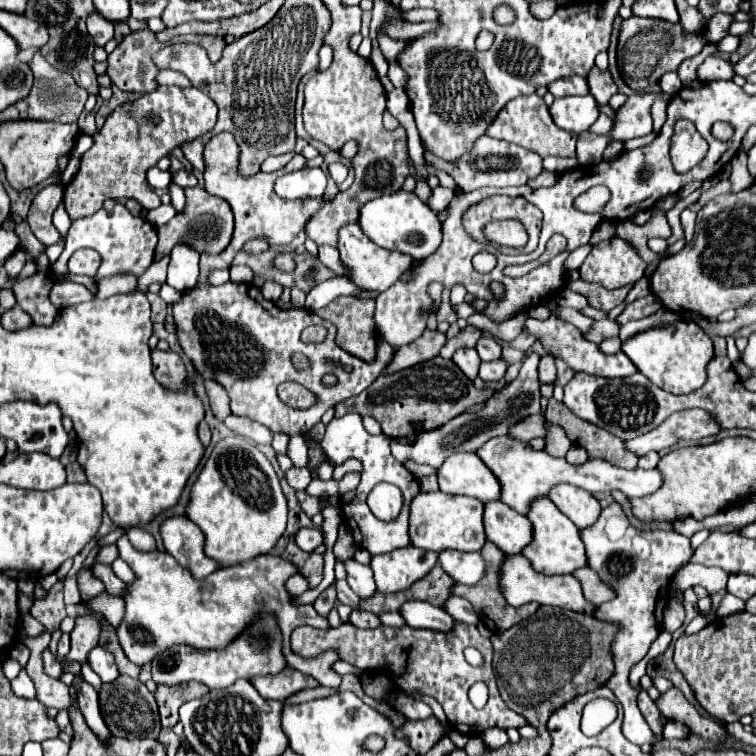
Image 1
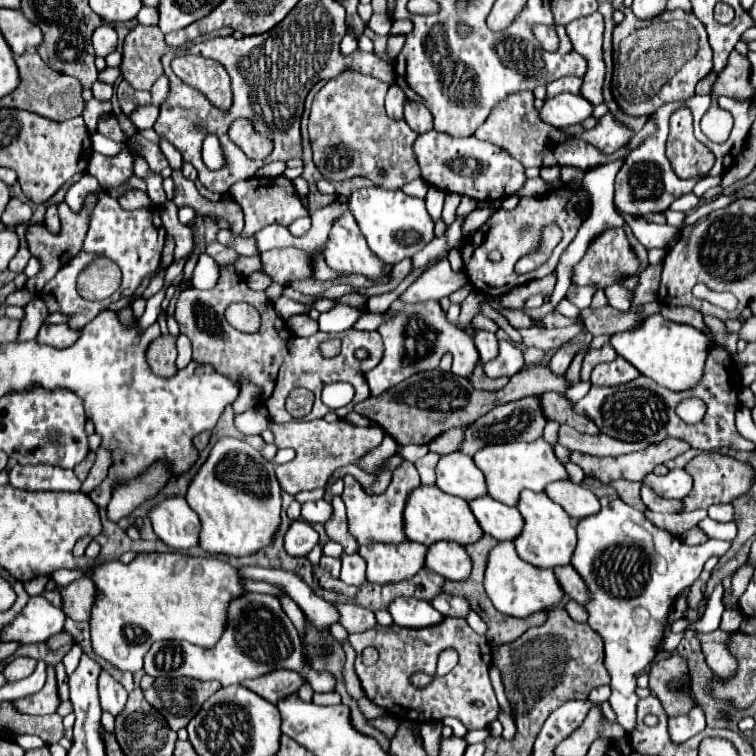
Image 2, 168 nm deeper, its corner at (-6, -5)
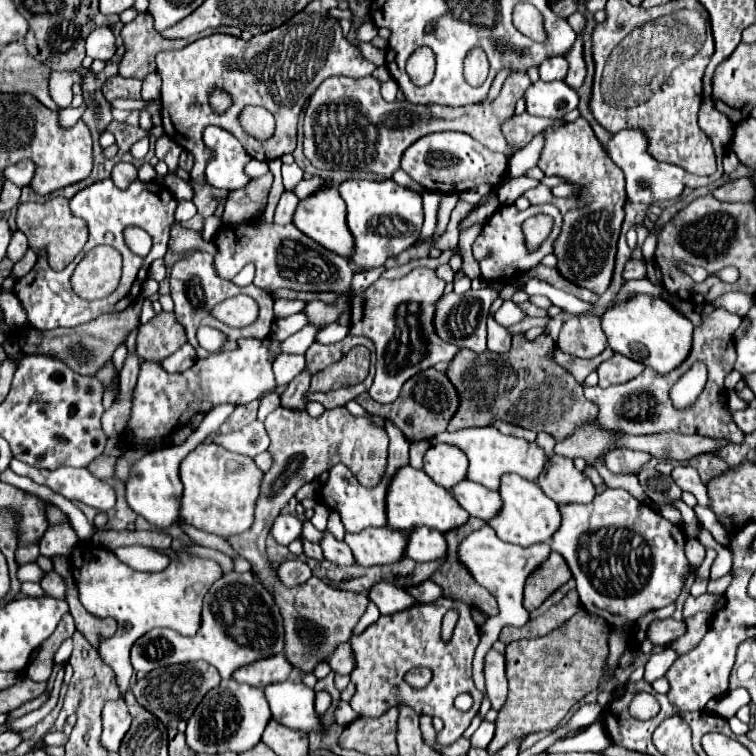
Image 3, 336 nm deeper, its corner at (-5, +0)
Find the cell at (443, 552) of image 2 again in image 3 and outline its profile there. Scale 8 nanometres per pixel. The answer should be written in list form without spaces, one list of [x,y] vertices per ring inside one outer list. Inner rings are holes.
[[[419,526],[407,534],[409,544],[405,546],[405,556],[415,562],[439,560],[447,554],[447,542],[441,532]]]

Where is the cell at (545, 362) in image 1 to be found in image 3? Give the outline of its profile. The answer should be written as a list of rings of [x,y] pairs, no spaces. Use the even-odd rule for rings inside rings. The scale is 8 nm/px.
[[[581,314],[567,320],[561,328],[557,346],[577,358],[595,358],[607,348],[605,334],[599,318],[593,314]]]

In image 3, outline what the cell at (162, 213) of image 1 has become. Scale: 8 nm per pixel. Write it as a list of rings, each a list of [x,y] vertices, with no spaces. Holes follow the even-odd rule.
[[[181,200],[179,202],[181,206],[177,208],[177,212],[175,212],[175,218],[177,218],[177,222],[187,222],[189,218],[193,218],[195,216],[195,204],[193,202],[185,202],[185,200]]]

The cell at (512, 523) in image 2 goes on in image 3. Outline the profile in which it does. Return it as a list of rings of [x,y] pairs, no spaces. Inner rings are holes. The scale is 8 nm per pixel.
[[[467,478],[461,480],[461,484],[455,484],[451,494],[461,504],[461,508],[469,512],[469,516],[477,516],[481,520],[489,520],[501,510],[499,492],[493,492]]]

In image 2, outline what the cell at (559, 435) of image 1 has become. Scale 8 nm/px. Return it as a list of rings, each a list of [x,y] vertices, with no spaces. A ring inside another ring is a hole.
[[[668,437],[666,441],[652,443],[642,451],[618,455],[618,457],[590,457],[586,453],[570,453],[570,461],[580,465],[586,475],[594,473],[594,477],[600,477],[600,481],[610,483],[614,479],[626,477],[630,481],[642,481],[652,469],[660,463],[666,463],[684,451],[688,451],[690,445],[686,441],[678,441],[676,437]]]

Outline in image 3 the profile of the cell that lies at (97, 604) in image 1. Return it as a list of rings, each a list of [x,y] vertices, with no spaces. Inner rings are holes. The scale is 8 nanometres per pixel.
[[[45,572],[45,576],[41,578],[41,586],[43,590],[51,596],[51,598],[65,598],[65,584],[63,578],[55,572]]]

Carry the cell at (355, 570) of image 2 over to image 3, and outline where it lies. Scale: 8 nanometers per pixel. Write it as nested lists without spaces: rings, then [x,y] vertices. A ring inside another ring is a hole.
[[[323,532],[323,538],[319,542],[325,560],[339,564],[339,566],[351,566],[355,564],[353,560],[353,552],[347,548],[347,544],[343,540],[337,540],[331,532]]]

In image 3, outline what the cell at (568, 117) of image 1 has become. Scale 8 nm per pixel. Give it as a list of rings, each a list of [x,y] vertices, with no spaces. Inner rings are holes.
[[[537,80],[525,90],[527,112],[543,118],[563,118],[577,108],[579,96],[565,82]]]

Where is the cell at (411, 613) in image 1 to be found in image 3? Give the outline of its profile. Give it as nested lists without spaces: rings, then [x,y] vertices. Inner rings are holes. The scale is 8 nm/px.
[[[385,580],[371,586],[369,600],[377,604],[381,614],[401,612],[401,610],[405,610],[405,608],[415,604],[415,600],[413,600],[413,596],[409,596],[409,592],[405,592],[403,588],[397,588],[391,582],[385,582]]]

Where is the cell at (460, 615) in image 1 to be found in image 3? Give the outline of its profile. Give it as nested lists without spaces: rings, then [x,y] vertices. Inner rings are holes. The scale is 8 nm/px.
[[[425,580],[425,584],[417,584],[417,588],[407,588],[407,592],[417,602],[435,602],[437,598],[443,596],[441,588],[435,582],[431,582],[431,580]]]

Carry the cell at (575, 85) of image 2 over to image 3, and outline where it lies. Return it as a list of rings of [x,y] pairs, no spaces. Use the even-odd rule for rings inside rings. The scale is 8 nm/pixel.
[[[563,56],[545,58],[545,60],[539,64],[539,76],[541,76],[541,80],[545,80],[545,82],[565,80],[565,76],[567,76],[567,60],[565,60]]]

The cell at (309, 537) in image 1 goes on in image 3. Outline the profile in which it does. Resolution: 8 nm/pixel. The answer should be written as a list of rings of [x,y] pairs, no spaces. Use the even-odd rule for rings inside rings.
[[[279,514],[271,526],[271,536],[277,540],[277,544],[291,544],[301,536],[301,520],[291,514]]]

